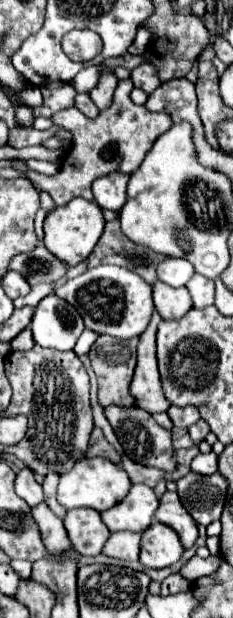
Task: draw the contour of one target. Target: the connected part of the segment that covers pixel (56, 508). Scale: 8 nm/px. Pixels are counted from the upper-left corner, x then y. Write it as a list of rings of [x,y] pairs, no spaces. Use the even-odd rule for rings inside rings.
[[[47,474],[43,480],[43,490],[45,490],[45,504],[59,516],[63,518],[67,514],[67,510],[57,502],[55,494],[57,494],[57,482],[59,482],[59,474]]]

